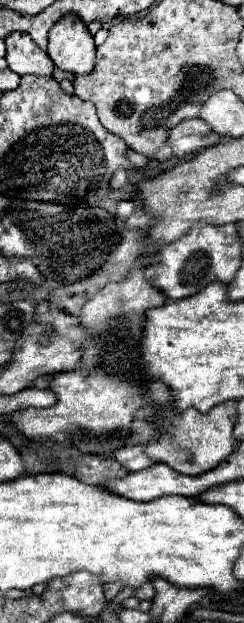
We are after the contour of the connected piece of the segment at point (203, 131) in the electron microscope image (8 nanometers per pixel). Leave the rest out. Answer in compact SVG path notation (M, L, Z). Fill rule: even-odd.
M191 118L171 128L171 136L167 144L171 146L173 156L183 160L191 154L197 154L203 148L219 144L219 140L221 138L215 136L215 132L211 132L211 128L207 128L207 124L201 118Z

